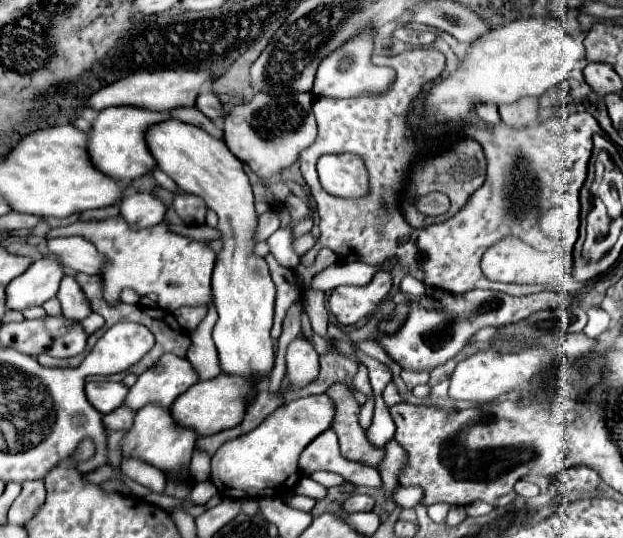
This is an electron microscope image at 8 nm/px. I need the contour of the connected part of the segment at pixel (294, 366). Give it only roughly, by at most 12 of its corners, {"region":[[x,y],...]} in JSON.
{"region":[[303,335],[287,347],[291,387],[311,383],[319,373],[319,355]]}

